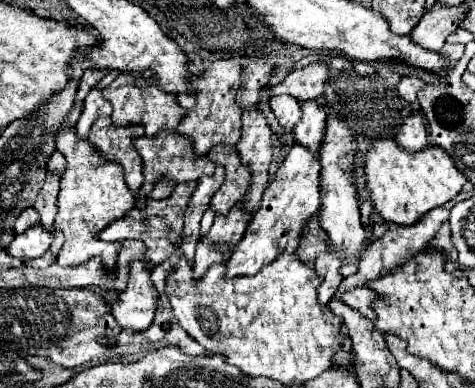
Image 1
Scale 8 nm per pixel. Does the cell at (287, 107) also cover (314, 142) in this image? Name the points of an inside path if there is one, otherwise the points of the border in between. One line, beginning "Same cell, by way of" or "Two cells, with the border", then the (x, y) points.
Two cells, with the border (293, 132), (294, 126), (296, 126), (296, 124), (300, 121), (300, 118), (302, 117), (301, 103)

